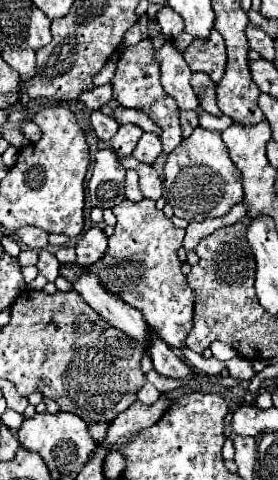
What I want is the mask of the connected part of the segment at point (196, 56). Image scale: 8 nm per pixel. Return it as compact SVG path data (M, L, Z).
M212 30L208 38L194 40L184 50L184 60L188 62L192 72L206 72L212 82L218 82L226 68L224 38L216 30Z

